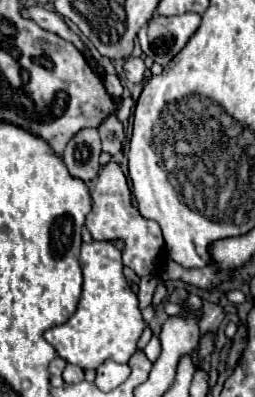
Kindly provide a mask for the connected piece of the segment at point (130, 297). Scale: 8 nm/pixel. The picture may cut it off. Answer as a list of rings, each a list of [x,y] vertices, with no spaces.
[[[89,242],[81,246],[79,261],[83,270],[83,294],[77,312],[65,324],[47,330],[45,340],[63,360],[83,370],[97,368],[103,360],[127,364],[137,350],[137,340],[143,334],[145,322],[139,300],[123,276],[121,252],[111,242]]]

